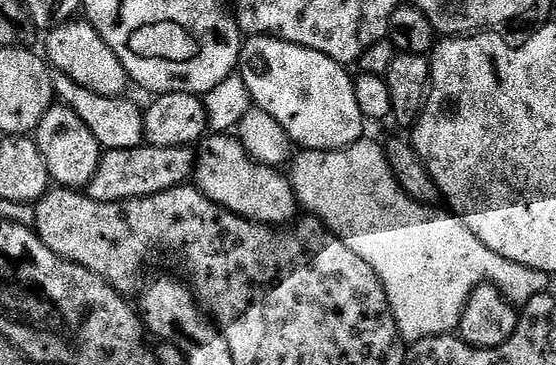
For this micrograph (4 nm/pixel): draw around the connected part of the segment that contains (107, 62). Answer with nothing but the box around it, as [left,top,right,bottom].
[46,19,129,98]

